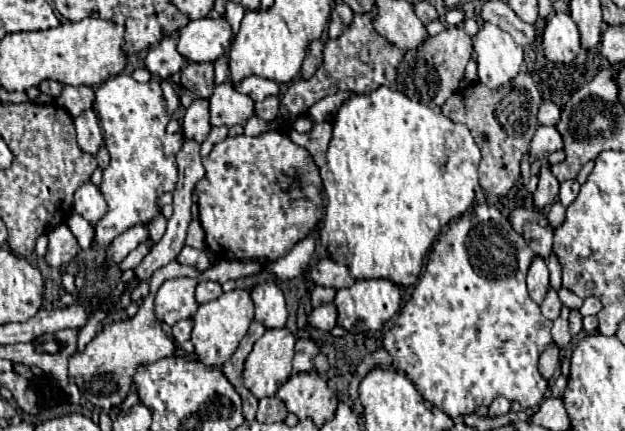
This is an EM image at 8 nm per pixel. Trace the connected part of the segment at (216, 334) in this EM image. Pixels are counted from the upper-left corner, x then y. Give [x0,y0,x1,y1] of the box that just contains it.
[191,288,253,366]

